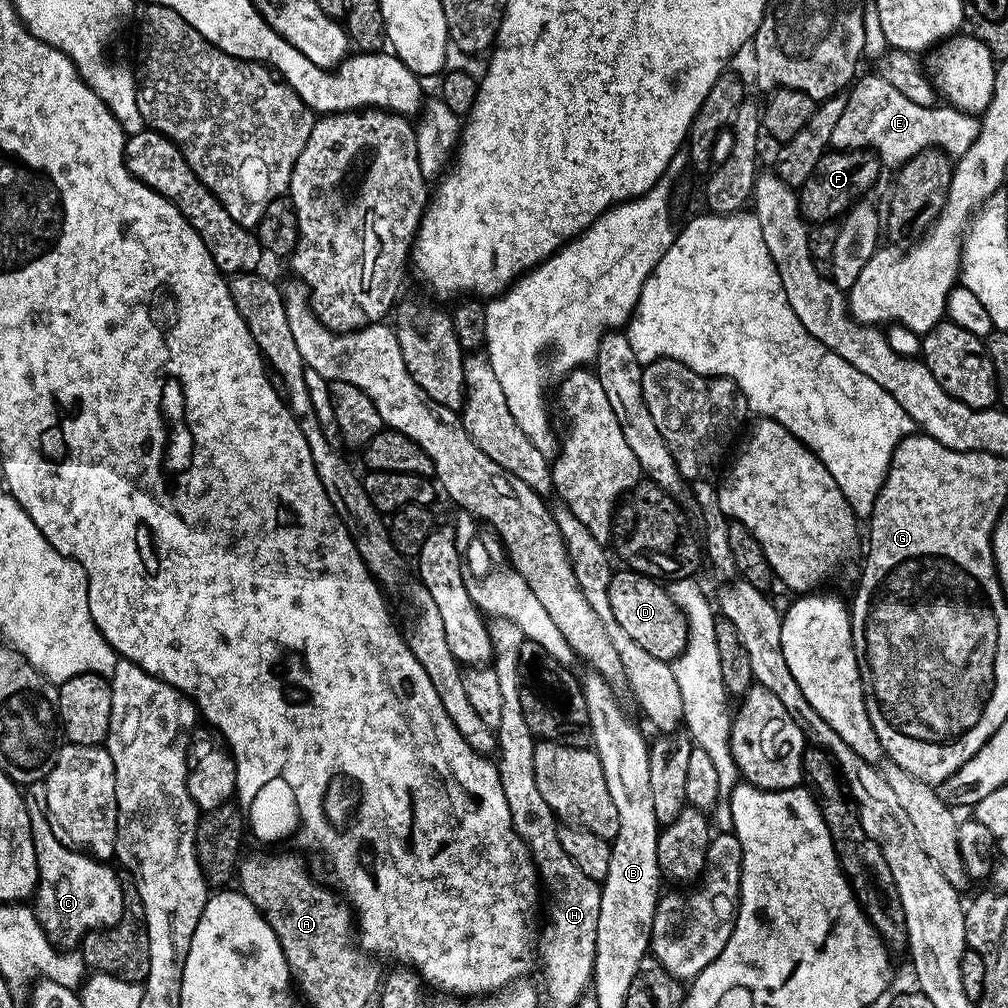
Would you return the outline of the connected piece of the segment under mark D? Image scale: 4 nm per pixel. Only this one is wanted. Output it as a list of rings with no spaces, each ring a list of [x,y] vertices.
[[[613,571],[608,591],[610,610],[614,610],[618,626],[622,626],[646,654],[654,654],[659,660],[675,660],[687,645],[687,620],[680,607],[668,597],[668,589],[659,579],[643,576],[640,572],[623,571]]]

